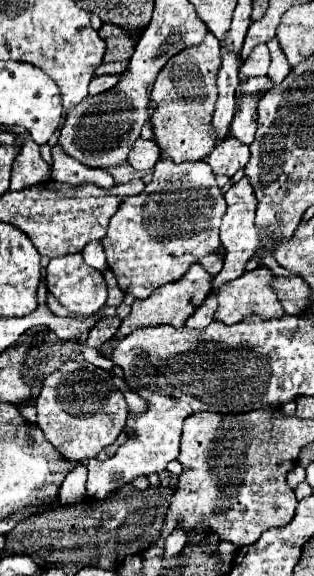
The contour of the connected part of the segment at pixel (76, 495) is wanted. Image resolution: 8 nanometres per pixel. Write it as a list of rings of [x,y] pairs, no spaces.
[[[81,462],[63,480],[61,488],[65,488],[67,492],[59,492],[59,504],[67,506],[81,502],[85,498],[85,480],[87,480],[87,468],[85,462]]]

